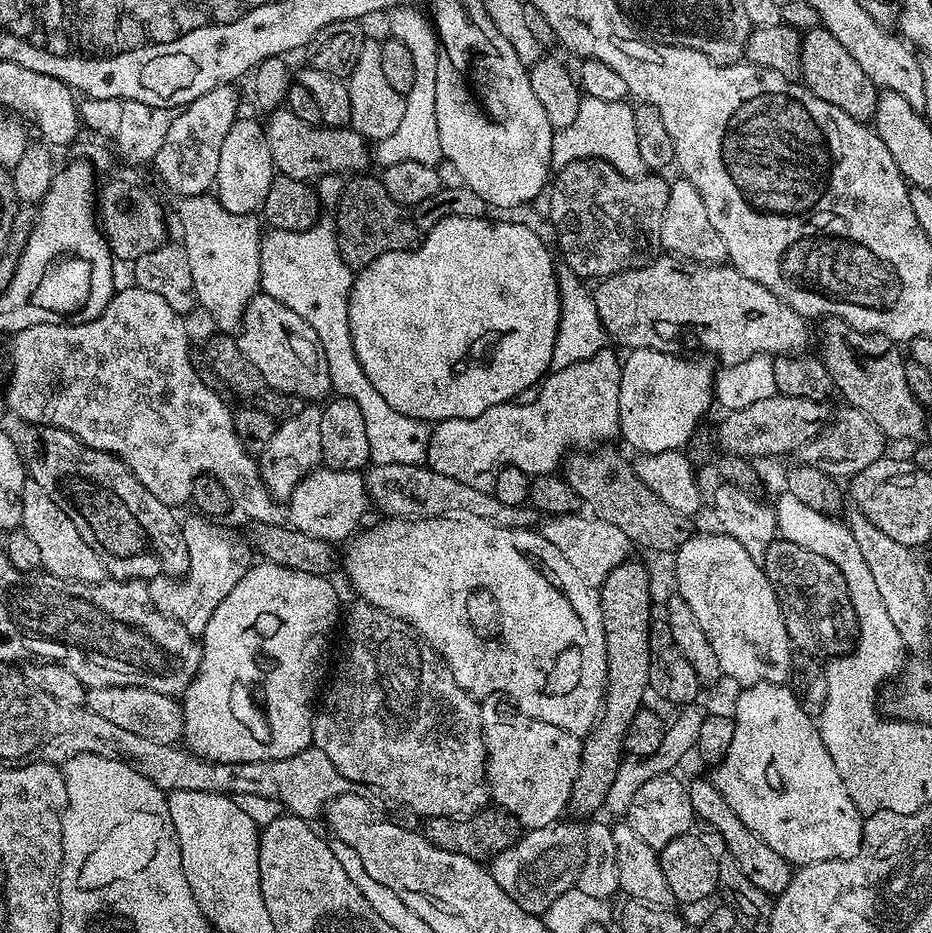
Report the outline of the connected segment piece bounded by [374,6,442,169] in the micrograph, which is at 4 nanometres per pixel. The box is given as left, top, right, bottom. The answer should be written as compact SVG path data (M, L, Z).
M401 6L391 9L390 16L392 21L389 22L388 28L391 39L402 42L402 46L410 49L410 54L414 54L414 86L410 86L410 90L404 97L406 102L406 111L402 114L402 119L398 130L394 130L394 134L390 134L384 140L377 140L374 144L374 160L380 163L381 169L394 166L394 162L426 162L427 164L436 166L441 163L440 143L438 142L438 62L440 61L440 53L442 51L440 42L436 38L436 30L432 26L432 21L423 11L420 12L416 8L407 8Z

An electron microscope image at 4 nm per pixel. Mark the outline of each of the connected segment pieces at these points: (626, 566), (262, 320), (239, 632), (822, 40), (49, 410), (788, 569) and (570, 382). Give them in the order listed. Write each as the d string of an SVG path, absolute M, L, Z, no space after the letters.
M629 558L610 570L598 591L606 638L604 707L600 709L596 724L583 737L578 778L574 778L568 799L568 808L580 816L588 816L584 818L595 817L599 813L596 811L607 805L608 791L614 786L614 778L625 755L624 735L630 722L634 722L634 714L638 714L645 703L644 695L650 692L650 618L654 597L647 570L635 558Z
M263 294L253 296L235 337L242 354L258 366L258 374L262 374L271 391L285 392L305 402L323 401L332 392L328 377L330 366L326 366L326 350L322 350L318 334L314 334L310 322L302 322L302 318L282 306L282 302Z
M256 562L249 567L248 572L238 582L238 586L234 586L234 590L230 590L230 594L226 594L226 598L222 598L222 602L218 604L218 610L214 610L214 614L210 614L210 622L206 622L206 630L202 637L200 672L198 675L193 676L190 686L182 697L184 710L184 734L182 740L188 751L210 762L262 762L263 760L290 758L294 754L298 754L310 747L312 744L314 705L318 700L316 683L320 680L320 663L324 660L324 647L328 644L328 631L335 624L337 627L342 616L342 608L340 612L340 596L336 593L336 588L331 584L332 582L329 577L306 574L302 570L290 570L281 564Z
M822 26L807 29L800 41L802 46L802 70L800 80L805 88L809 88L814 95L822 98L822 102L830 102L838 106L850 118L855 120L871 121L876 115L876 97L878 87L875 82L866 76L866 70L854 62L854 57Z
M129 286L129 288L124 289L121 287L106 306L104 313L100 317L94 318L93 321L87 321L85 324L39 324L15 333L11 337L12 373L8 376L7 411L12 416L16 415L18 419L25 420L23 422L25 425L61 428L74 434L74 438L86 442L86 446L94 446L94 450L102 450L109 452L111 456L117 456L136 475L138 482L142 482L142 486L146 486L146 490L150 490L150 494L154 494L154 498L158 498L158 502L169 506L187 505L192 499L193 478L202 475L213 476L218 478L218 482L222 482L222 486L226 486L226 490L230 490L233 505L237 509L241 508L249 516L249 521L257 524L283 525L285 523L284 512L280 509L283 507L268 493L268 487L265 486L260 477L257 457L244 449L234 430L233 409L227 408L223 398L220 397L222 396L221 393L211 389L210 386L206 386L202 379L198 378L193 367L190 366L190 358L188 357L190 340L188 340L188 328L184 325L184 320L185 317L181 313L170 310L170 306L166 306L164 299L158 298L158 294L150 294L150 290L145 288Z
M777 538L766 550L762 567L780 603L793 649L817 658L831 658L846 656L855 648L860 627L854 602L848 593L846 578L842 578L830 558L822 558L822 554L806 550L806 546Z
M605 346L594 358L555 369L544 377L537 396L529 404L509 402L490 406L478 418L439 421L428 437L427 467L446 474L446 478L466 482L474 490L491 492L496 471L507 464L518 466L518 470L531 477L547 476L555 473L573 450L592 450L617 439L622 360L611 350Z

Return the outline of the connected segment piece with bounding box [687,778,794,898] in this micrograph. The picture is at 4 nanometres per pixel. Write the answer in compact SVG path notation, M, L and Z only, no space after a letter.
M711 779L696 780L693 784L689 783L687 789L693 813L699 819L701 816L720 835L721 842L728 847L725 848L727 855L732 857L738 870L742 870L742 874L746 874L746 878L750 878L750 882L754 882L754 886L758 886L758 890L762 890L766 895L773 898L780 896L782 890L786 890L786 886L790 886L794 871L793 865L789 864L786 858L782 858L782 854L774 854L774 850L770 850L770 846L766 846L766 842L762 842L762 838L758 838L745 826L742 818L738 818L738 814L734 814L734 810L730 810L726 798L722 798L722 794L718 794Z

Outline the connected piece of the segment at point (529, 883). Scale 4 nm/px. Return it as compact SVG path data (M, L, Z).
M557 822L525 831L510 850L502 850L490 861L494 882L502 888L529 916L543 917L554 898L566 894L576 886L576 879L584 861L584 829L578 823Z

